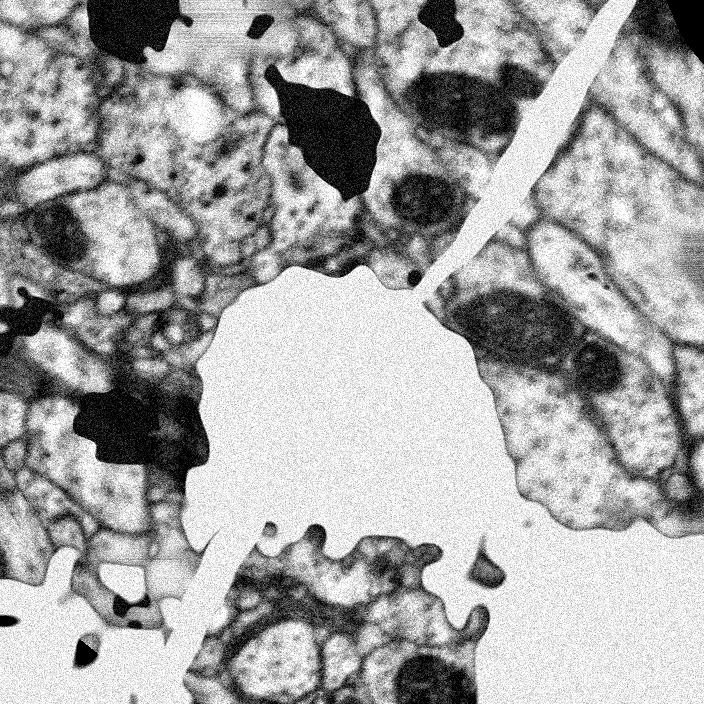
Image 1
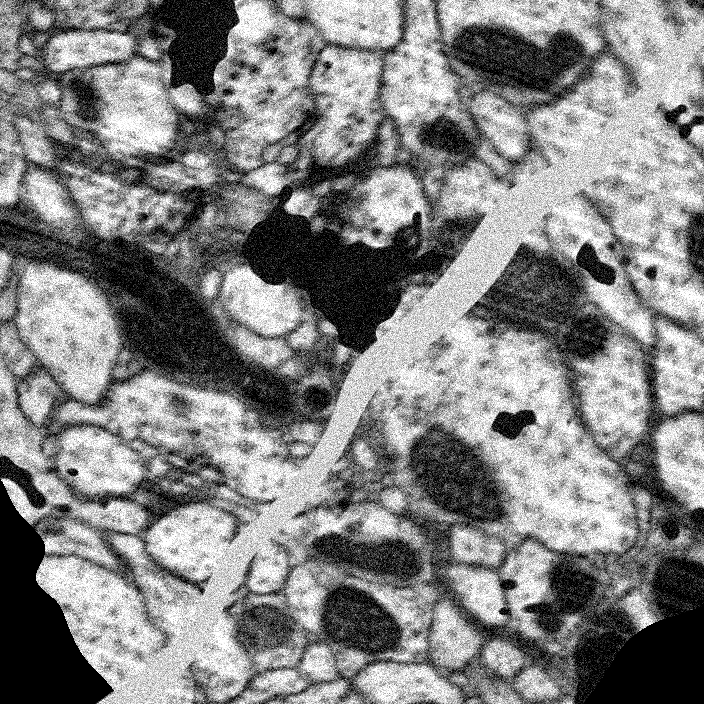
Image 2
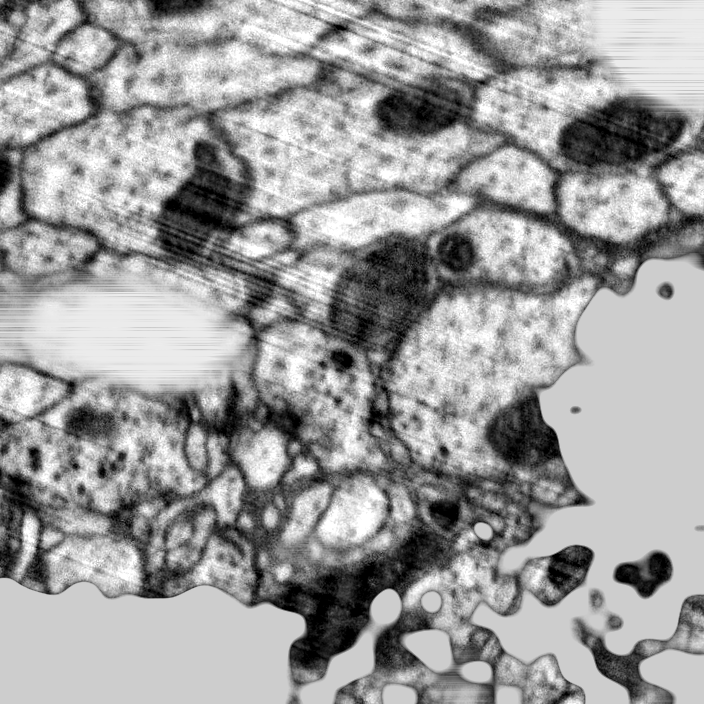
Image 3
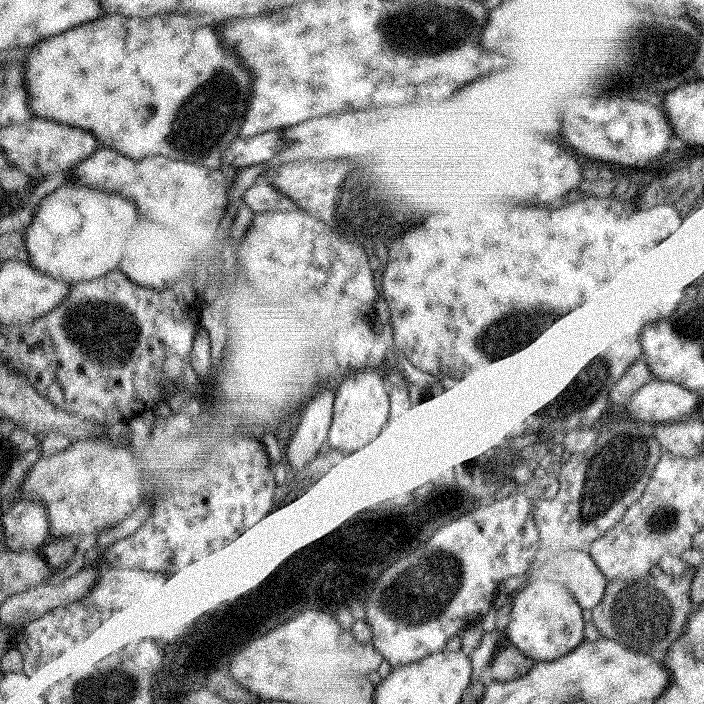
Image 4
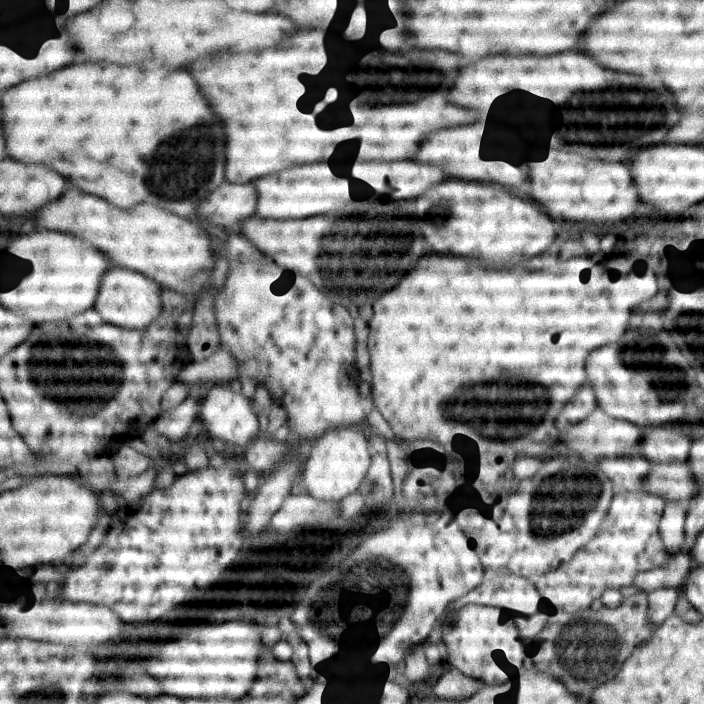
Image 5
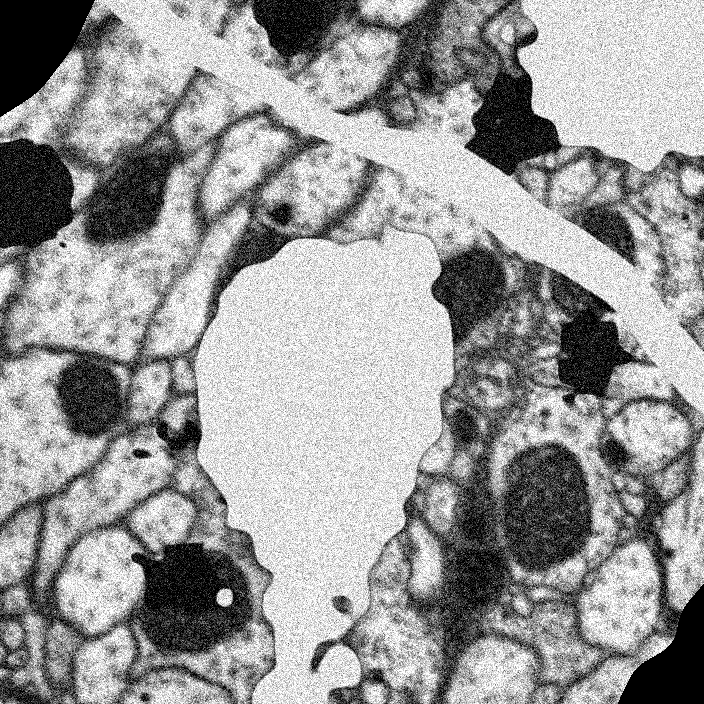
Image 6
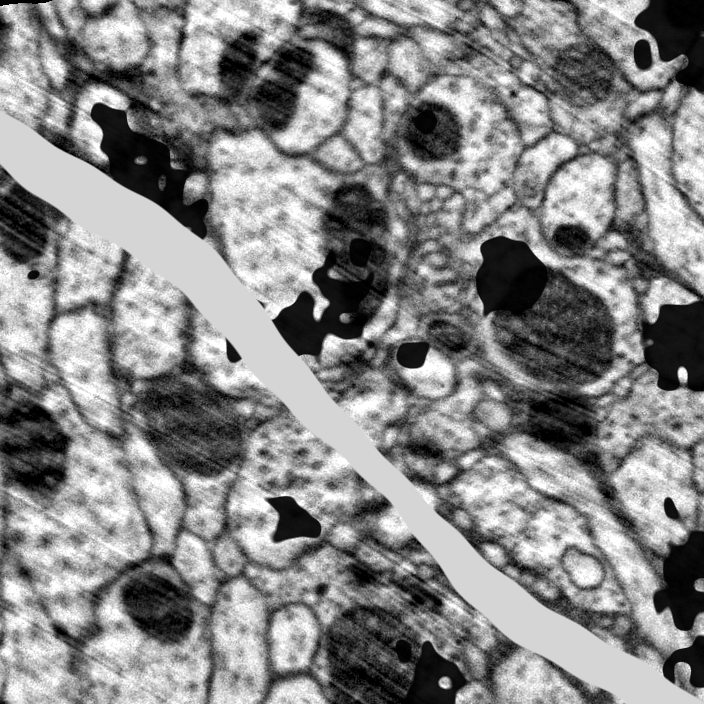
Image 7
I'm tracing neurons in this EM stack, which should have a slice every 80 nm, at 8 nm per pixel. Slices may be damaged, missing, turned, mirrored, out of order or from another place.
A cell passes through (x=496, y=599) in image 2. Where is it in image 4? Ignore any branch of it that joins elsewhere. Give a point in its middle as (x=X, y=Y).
(x=657, y=402)

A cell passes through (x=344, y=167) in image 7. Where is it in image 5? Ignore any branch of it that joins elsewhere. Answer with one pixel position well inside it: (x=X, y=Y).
(x=584, y=403)

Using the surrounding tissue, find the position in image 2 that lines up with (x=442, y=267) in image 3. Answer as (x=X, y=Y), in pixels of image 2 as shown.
(x=565, y=321)

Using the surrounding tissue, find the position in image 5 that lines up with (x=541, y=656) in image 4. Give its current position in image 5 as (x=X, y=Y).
(x=485, y=682)

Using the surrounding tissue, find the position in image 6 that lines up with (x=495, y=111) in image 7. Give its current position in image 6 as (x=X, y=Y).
(x=658, y=281)

